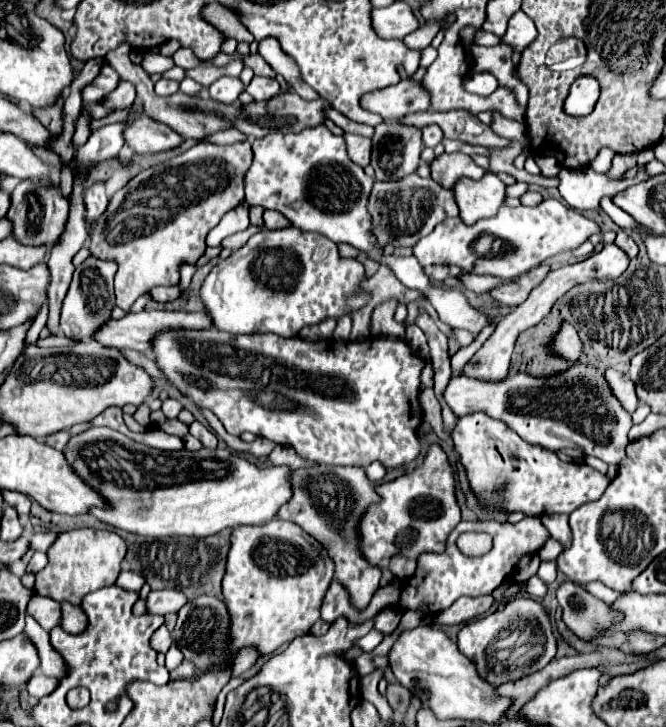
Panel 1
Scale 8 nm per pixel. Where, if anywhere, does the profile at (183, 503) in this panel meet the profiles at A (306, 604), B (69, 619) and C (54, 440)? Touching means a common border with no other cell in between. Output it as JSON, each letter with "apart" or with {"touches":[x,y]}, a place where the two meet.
{"A":{"touches":[254,524]},"B":"apart","C":{"touches":[66,443]}}

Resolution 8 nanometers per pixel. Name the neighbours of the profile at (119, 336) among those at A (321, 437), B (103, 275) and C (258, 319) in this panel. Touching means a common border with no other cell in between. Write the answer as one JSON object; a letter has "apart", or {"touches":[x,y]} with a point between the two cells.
{"A":{"touches":[181,328]},"B":{"touches":[98,327]},"C":{"touches":[208,316]}}

